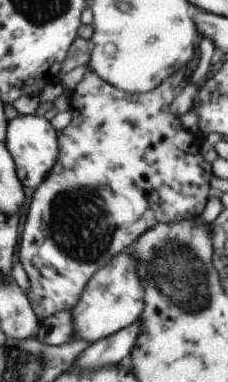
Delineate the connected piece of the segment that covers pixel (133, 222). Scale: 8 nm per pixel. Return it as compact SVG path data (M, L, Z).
M184 67L182 71L174 73L174 76L148 93L134 94L126 93L126 91L118 89L118 87L108 83L103 77L100 77L99 73L88 69L83 79L70 94L70 112L73 118L66 129L62 129L62 131L58 132L60 144L58 161L56 161L56 165L52 167L52 171L50 171L44 183L41 183L39 187L35 189L35 193L31 197L30 207L27 210L28 217L26 218L26 223L23 225L21 240L18 241L16 258L27 276L30 288L29 291L26 292L26 297L32 301L32 307L34 307L34 313L38 315L38 319L44 320L54 315L54 313L58 313L58 311L72 309L74 305L78 305L80 297L83 296L84 289L88 287L88 279L91 280L92 277L96 275L96 271L102 269L102 267L106 267L116 255L125 253L125 249L134 246L150 229L156 228L158 224L170 225L170 223L176 223L176 221L197 218L202 213L202 209L204 209L204 205L206 205L206 197L210 195L210 193L208 193L208 181L211 181L212 177L210 164L206 163L206 161L200 157L200 144L202 141L198 141L192 133L184 131L184 129L178 129L178 127L181 127L181 124L178 125L176 121L180 121L180 119L170 111L170 104L176 97L176 87L178 87L182 81L185 83L186 78L184 75L186 71L186 67Z

